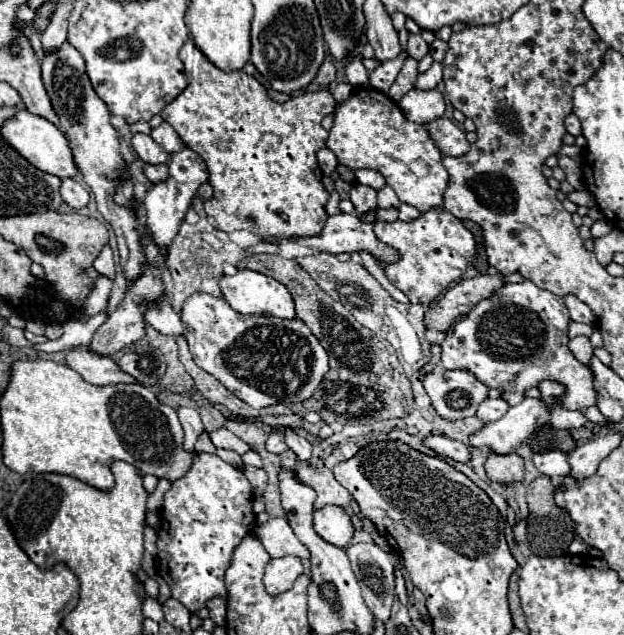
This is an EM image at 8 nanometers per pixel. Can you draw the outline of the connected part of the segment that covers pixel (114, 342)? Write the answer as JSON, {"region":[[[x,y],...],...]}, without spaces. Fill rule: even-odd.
{"region":[[[144,231],[142,235],[142,249],[144,249],[144,265],[142,265],[142,273],[138,279],[130,281],[122,303],[118,305],[118,309],[106,319],[106,323],[102,327],[98,327],[98,331],[94,333],[88,349],[92,353],[98,355],[114,355],[122,349],[128,349],[130,345],[134,345],[136,341],[140,341],[146,335],[146,321],[144,321],[144,313],[152,307],[156,307],[162,297],[166,295],[166,287],[164,287],[164,253],[162,249],[154,243],[152,235],[148,231]]]}

